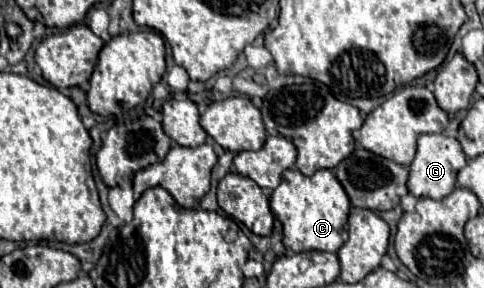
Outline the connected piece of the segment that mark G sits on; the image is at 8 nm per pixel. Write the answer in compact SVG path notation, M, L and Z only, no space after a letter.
M422 134L418 136L418 150L416 158L410 164L410 176L408 176L408 192L414 198L432 198L440 200L454 192L456 188L456 174L466 166L466 156L460 148L460 142L452 136L444 134Z

